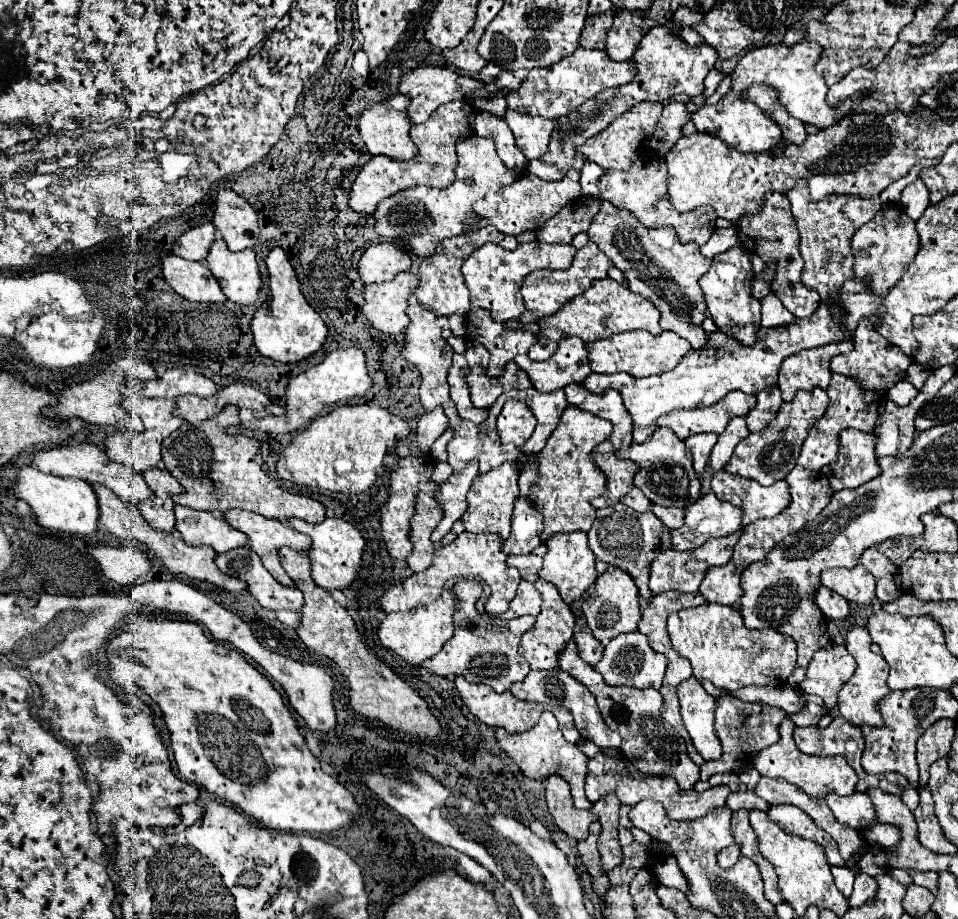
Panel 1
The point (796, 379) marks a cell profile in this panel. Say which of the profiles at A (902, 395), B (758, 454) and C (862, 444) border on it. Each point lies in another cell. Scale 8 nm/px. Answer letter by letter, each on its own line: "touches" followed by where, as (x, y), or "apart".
A: apart
B: touches (806, 391)
C: apart

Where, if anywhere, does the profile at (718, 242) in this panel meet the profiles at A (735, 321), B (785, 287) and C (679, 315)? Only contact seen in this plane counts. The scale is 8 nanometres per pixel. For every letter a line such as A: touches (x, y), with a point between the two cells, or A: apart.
A: touches (726, 250)
B: touches (736, 234)
C: touches (704, 255)

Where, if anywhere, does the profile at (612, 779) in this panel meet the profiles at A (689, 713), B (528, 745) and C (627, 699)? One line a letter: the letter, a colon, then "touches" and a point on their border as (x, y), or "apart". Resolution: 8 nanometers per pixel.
A: apart
B: touches (584, 784)
C: touches (655, 774)

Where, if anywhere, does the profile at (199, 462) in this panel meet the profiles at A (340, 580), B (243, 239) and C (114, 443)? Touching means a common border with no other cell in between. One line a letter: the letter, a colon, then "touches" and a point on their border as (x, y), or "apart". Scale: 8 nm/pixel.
A: touches (305, 520)
B: apart
C: touches (162, 443)

